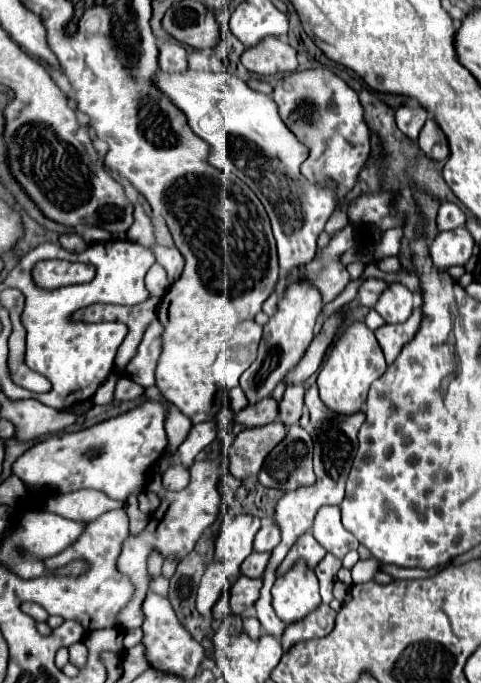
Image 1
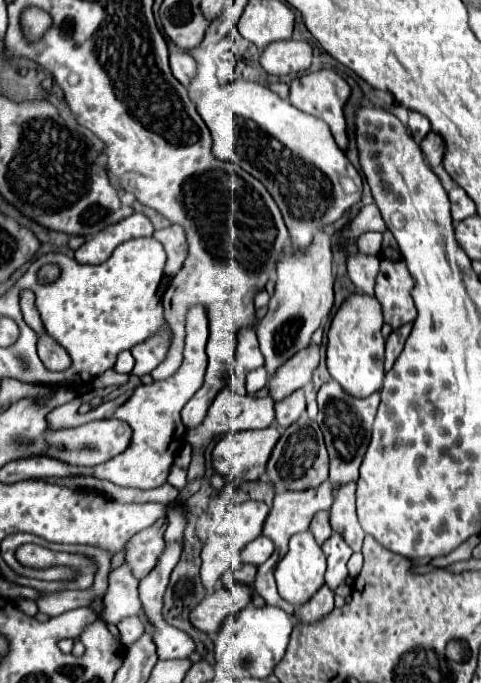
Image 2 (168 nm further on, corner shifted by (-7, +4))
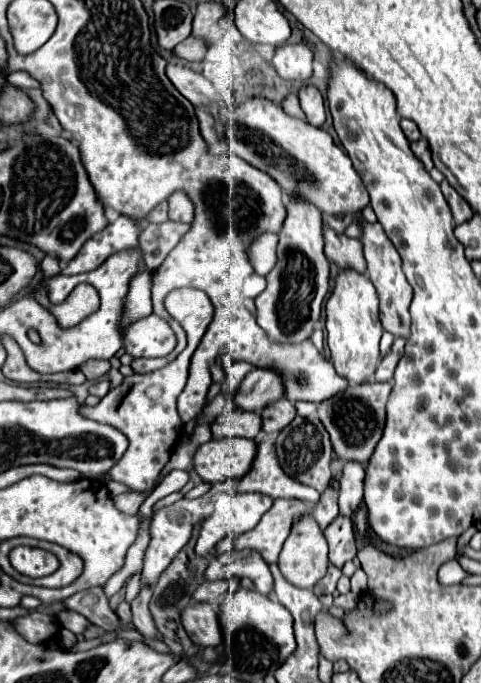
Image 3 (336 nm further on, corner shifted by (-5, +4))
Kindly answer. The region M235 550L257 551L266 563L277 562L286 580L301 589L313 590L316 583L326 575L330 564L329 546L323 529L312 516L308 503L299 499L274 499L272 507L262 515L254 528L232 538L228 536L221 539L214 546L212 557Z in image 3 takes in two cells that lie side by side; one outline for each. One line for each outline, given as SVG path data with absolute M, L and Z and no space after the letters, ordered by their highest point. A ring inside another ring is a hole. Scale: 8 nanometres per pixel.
M274 499L272 507L270 507L269 511L266 511L266 514L262 515L259 523L254 528L239 535L234 535L232 538L228 536L225 539L221 539L214 546L212 557L235 550L253 550L257 551L268 564L278 562L279 553L282 552L282 546L286 542L294 521L298 516L305 515L309 511L308 503L302 502L299 499Z
M309 511L305 515L298 516L294 521L286 542L282 546L282 552L279 553L277 563L282 575L295 587L313 590L316 583L327 573L330 564L328 555L329 546L323 529L318 526L312 512Z

